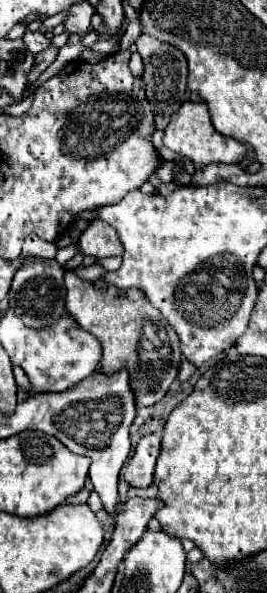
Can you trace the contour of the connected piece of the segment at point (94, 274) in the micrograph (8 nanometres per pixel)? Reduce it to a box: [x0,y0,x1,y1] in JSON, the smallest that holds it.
[75,264,107,280]

